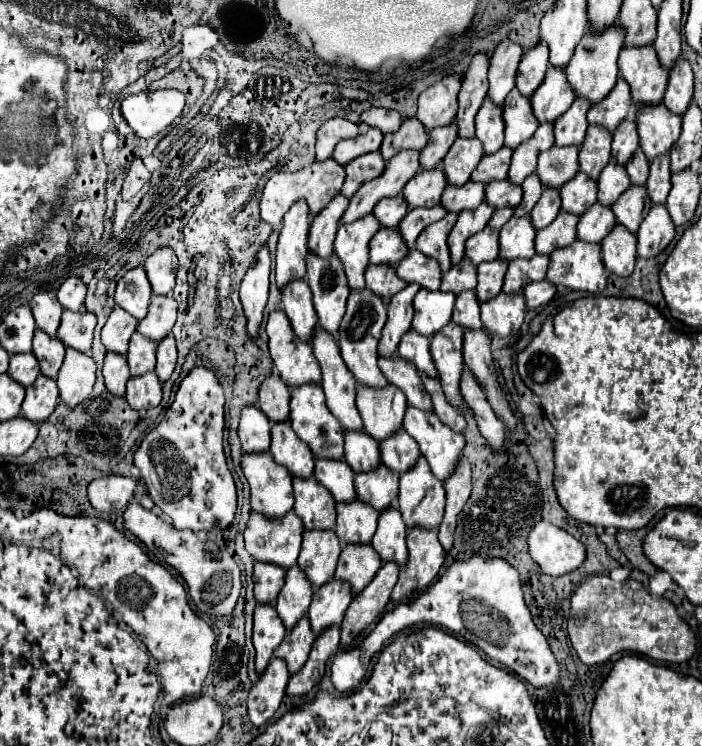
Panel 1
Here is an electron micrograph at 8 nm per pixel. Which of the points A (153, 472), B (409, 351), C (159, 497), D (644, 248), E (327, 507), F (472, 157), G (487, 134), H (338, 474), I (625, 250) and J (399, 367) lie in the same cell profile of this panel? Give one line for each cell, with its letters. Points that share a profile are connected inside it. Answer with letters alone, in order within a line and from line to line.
A C
B
D
E
F
G
H
I
J

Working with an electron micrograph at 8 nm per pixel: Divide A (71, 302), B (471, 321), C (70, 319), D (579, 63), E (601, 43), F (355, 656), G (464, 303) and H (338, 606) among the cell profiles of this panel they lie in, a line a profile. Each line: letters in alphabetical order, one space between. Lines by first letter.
A
B G
C
D E
F
H

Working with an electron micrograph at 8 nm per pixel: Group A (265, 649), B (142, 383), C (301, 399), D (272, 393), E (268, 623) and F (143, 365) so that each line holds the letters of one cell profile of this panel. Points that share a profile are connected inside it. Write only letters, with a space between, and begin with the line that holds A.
A E
B
C
D
F

